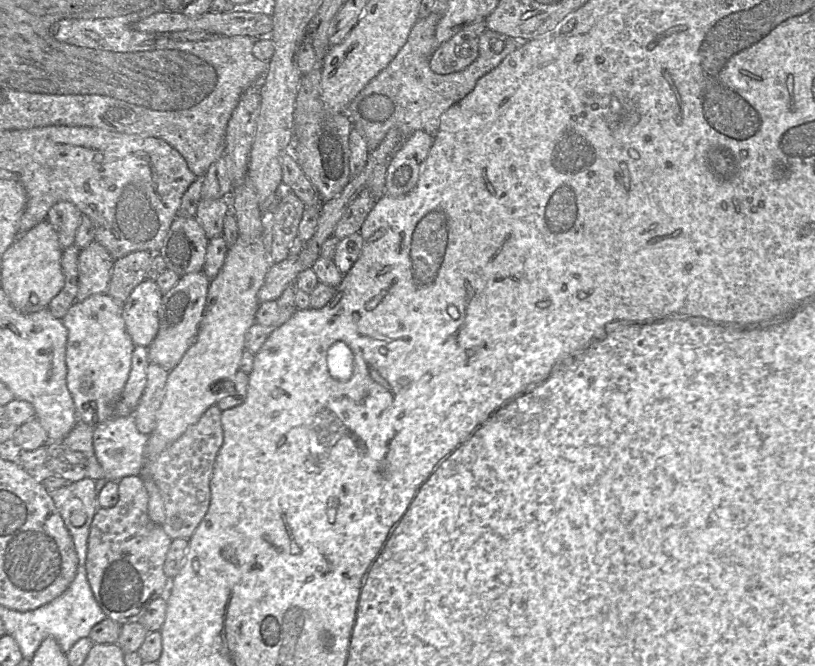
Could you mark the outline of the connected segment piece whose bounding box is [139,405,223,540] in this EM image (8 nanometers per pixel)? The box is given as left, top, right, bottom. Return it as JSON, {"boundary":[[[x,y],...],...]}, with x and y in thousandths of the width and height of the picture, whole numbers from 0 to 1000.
{"boundary":[[[260,608],[244,632],[233,640],[218,661],[204,673],[189,692],[179,694],[174,701],[171,715],[184,718],[196,737],[202,763],[202,782],[199,791],[211,811],[216,808],[232,811],[256,764],[259,754],[258,724],[266,682],[274,667],[271,620],[272,617],[266,608]]]}

